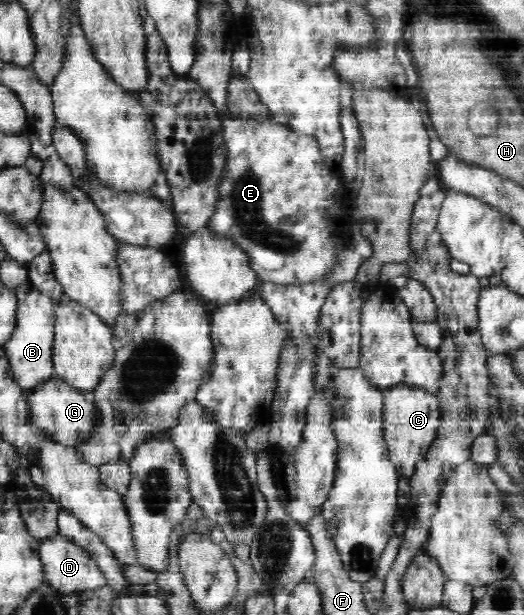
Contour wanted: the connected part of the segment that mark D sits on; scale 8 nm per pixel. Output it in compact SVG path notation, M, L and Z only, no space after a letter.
M62 535L42 542L39 553L42 563L44 563L44 573L47 574L49 585L62 594L78 593L88 589L94 590L111 584L111 580L102 571L98 561Z

